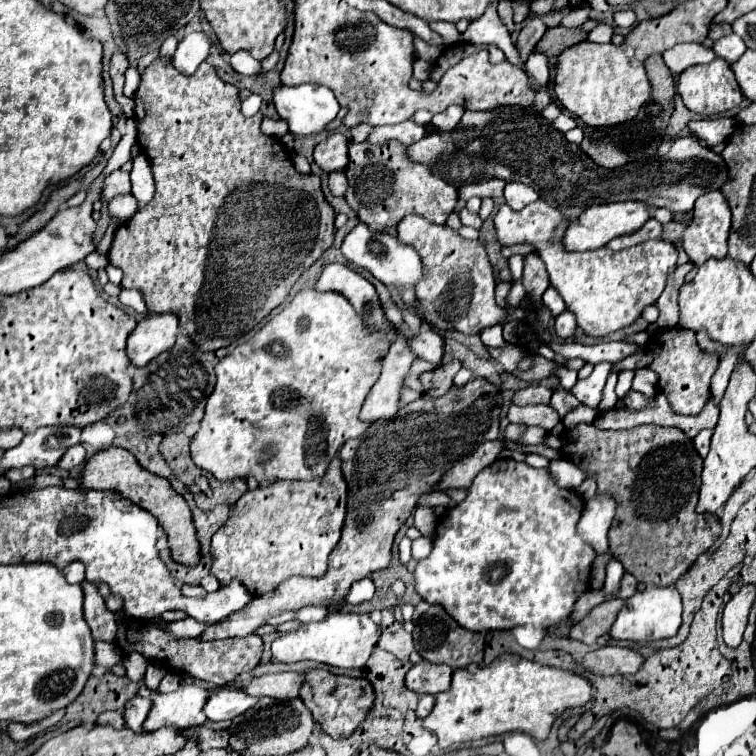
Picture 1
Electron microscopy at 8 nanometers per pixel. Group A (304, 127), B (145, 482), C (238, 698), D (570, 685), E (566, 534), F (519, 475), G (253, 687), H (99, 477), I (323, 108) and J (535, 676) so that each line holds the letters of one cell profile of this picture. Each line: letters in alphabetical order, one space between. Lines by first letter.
A I
B H
C
D J
E F
G

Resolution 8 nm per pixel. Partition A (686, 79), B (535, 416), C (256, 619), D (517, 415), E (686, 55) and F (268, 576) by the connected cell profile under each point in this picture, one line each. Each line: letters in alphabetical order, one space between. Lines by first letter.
A
B D
C
E
F

